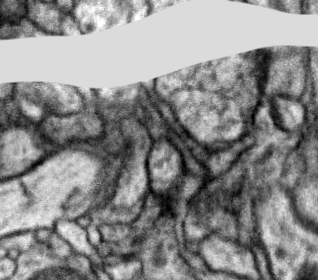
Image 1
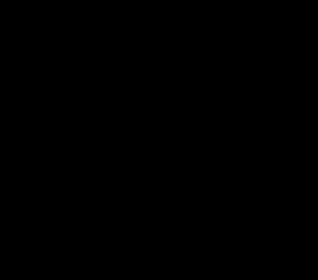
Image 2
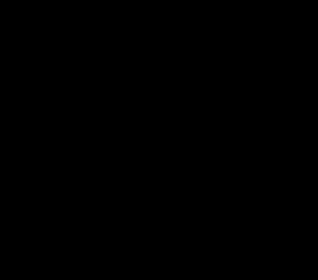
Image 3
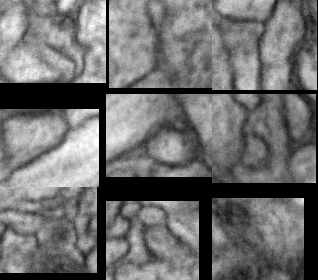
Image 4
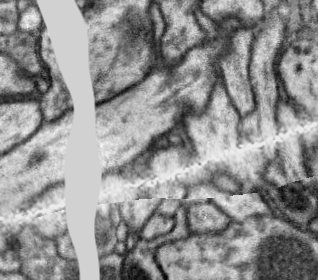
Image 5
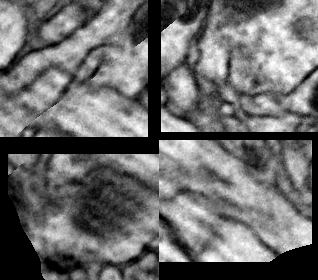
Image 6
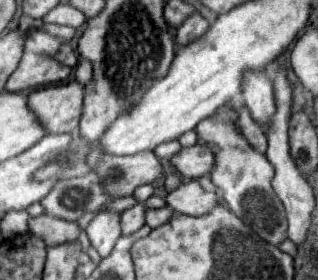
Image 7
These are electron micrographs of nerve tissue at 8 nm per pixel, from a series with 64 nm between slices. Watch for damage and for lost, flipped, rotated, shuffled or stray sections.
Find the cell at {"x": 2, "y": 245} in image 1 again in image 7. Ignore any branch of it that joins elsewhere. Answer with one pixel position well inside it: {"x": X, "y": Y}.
{"x": 52, "y": 230}

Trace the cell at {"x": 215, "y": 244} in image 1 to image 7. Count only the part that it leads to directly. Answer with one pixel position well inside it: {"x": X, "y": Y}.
{"x": 190, "y": 199}

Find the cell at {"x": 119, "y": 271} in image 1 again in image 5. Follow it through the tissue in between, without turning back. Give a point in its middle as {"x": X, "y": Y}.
{"x": 159, "y": 225}

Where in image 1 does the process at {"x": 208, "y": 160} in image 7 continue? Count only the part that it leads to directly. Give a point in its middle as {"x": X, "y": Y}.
{"x": 166, "y": 166}

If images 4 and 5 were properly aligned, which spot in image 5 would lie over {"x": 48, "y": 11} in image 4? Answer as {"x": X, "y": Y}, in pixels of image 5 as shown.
{"x": 11, "y": 28}

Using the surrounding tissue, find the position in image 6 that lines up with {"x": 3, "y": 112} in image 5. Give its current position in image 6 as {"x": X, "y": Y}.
{"x": 192, "y": 233}

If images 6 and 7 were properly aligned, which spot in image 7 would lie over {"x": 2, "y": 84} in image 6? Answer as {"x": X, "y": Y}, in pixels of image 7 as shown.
{"x": 278, "y": 52}

